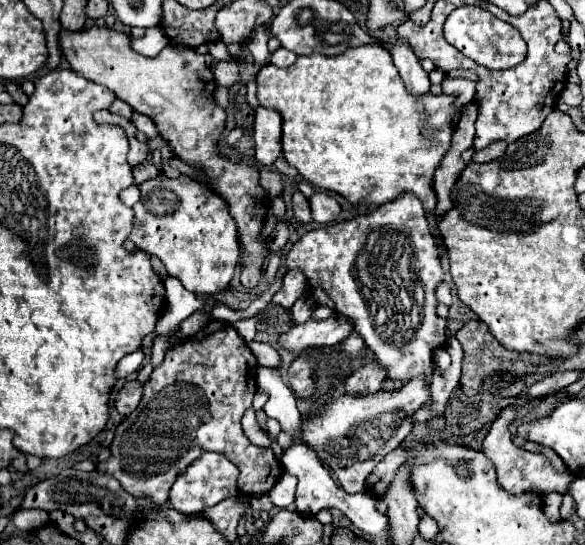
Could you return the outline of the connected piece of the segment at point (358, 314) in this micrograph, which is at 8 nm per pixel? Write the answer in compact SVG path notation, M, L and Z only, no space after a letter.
M405 192L369 214L307 232L291 246L285 264L287 270L299 270L305 276L317 306L327 306L353 320L355 330L363 336L369 350L389 366L389 380L405 382L423 376L425 382L431 384L433 352L443 348L447 342L447 320L437 316L435 298L435 290L443 282L443 268L439 248L429 232L423 204L413 192Z

